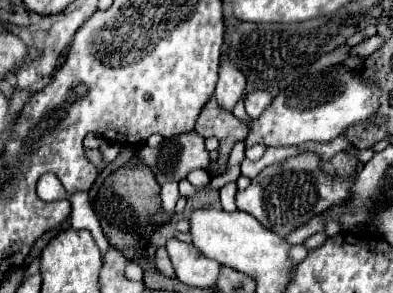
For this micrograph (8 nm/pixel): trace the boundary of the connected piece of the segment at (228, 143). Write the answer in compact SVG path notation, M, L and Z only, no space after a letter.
M211 97L207 101L207 105L201 109L199 119L195 121L195 131L201 137L213 137L215 135L219 139L219 159L209 163L209 167L207 167L207 171L211 171L215 175L227 163L231 147L237 141L247 137L249 125L241 123L233 113L225 111L223 107L219 107L215 97Z

